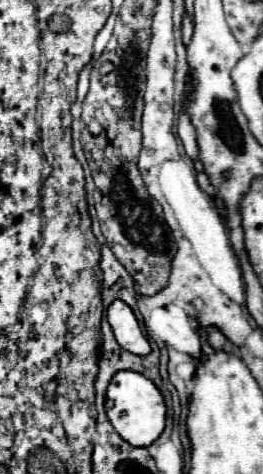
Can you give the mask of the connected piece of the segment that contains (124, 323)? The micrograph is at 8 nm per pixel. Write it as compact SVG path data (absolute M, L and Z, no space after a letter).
M114 300L108 306L108 322L114 330L114 336L118 340L118 344L138 356L146 356L150 354L150 342L146 340L146 336L140 330L140 324L134 316L134 312L130 310L130 306L122 300Z

